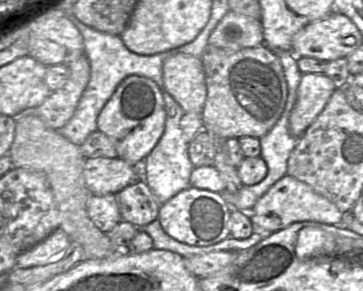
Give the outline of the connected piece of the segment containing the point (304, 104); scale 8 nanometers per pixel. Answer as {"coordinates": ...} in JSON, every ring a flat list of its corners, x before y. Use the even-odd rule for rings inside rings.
{"coordinates":[[324,73,302,74,297,99,290,114,289,129,300,138,327,105,336,90,332,80]]}

